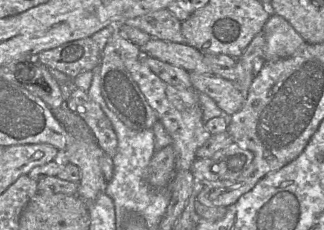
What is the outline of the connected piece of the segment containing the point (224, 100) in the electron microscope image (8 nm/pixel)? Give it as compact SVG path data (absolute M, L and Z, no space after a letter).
M190 72L190 80L193 89L210 96L226 117L230 117L244 105L246 95L238 89L235 82L213 74L197 72Z

